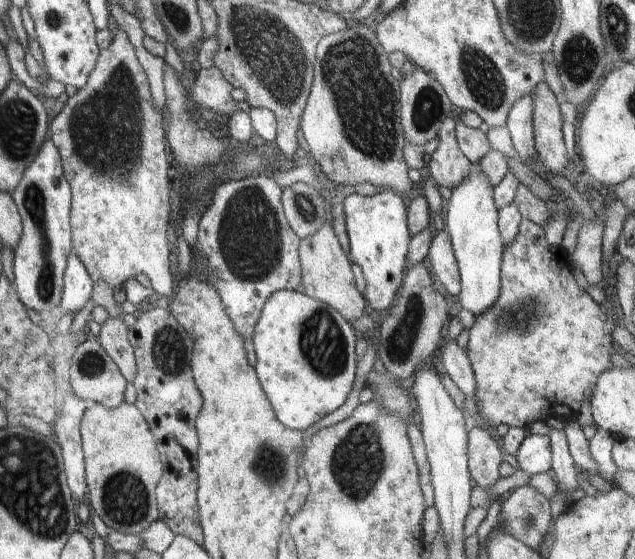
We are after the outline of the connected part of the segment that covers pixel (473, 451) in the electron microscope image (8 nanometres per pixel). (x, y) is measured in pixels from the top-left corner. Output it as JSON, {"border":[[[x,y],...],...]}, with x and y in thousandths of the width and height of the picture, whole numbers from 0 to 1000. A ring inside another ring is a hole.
{"border":[[[756,762],[737,771],[735,828],[739,846],[750,868],[770,875],[789,853],[786,837],[794,809],[787,792]]]}

